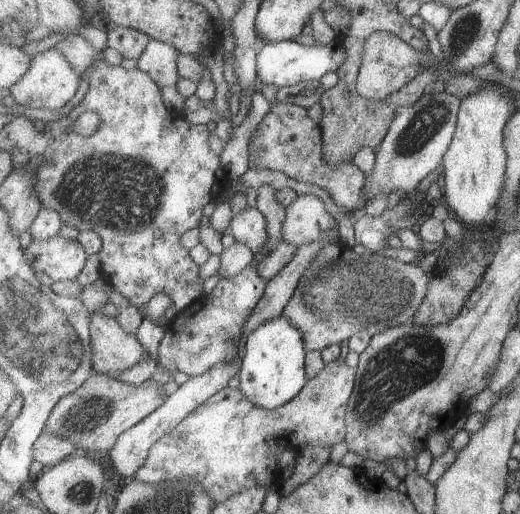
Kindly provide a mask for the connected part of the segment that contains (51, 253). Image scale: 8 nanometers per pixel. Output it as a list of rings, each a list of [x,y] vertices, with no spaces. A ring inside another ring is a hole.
[[[57,235],[47,240],[32,240],[26,247],[26,258],[35,271],[41,271],[48,275],[54,281],[76,280],[79,273],[85,269],[88,255],[85,247],[78,240],[65,239]]]

